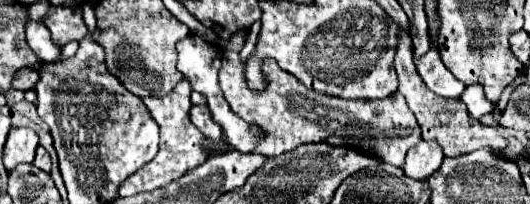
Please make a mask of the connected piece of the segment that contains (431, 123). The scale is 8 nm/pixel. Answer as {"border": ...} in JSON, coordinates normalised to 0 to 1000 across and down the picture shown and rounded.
{"border":[[[766,152],[755,162],[755,211],[751,211],[751,240],[747,240],[747,289],[743,289],[743,319],[747,319],[747,358],[751,397],[755,397],[755,426],[751,446],[766,475],[766,505],[770,525],[777,534],[777,554],[785,564],[789,603],[792,603],[792,632],[796,632],[796,672],[804,691],[823,691],[834,740],[838,740],[838,770],[860,770],[860,760],[879,760],[879,750],[891,750],[906,721],[932,721],[932,730],[951,730],[958,711],[958,691],[947,672],[947,652],[932,623],[921,623],[913,613],[909,593],[887,574],[875,495],[868,485],[838,485],[838,475],[826,475],[819,466],[804,417],[800,397],[792,387],[785,328],[781,328],[781,299],[777,299],[777,201],[770,181]]]}

